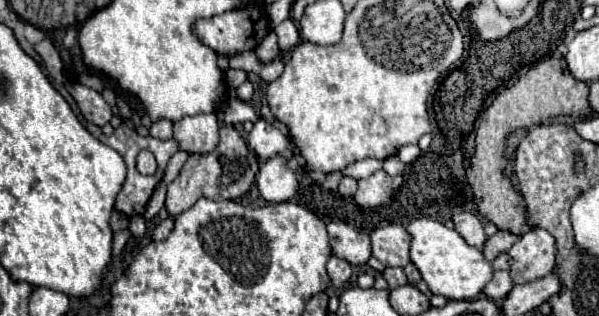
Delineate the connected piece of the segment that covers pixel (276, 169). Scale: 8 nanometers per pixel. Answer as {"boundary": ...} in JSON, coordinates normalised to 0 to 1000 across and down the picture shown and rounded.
{"boundary":[[[467,491],[437,516],[434,547],[427,560],[427,585],[444,636],[464,636],[464,642],[487,630],[497,604],[494,554],[481,528],[481,509]]]}

